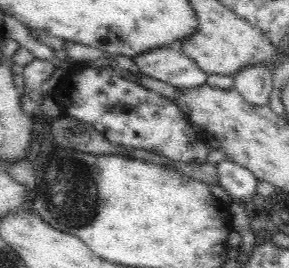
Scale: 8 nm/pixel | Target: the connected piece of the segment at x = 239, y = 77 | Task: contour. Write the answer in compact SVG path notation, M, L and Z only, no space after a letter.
M268 62L247 64L233 76L233 87L247 102L265 106L273 90L272 69Z

